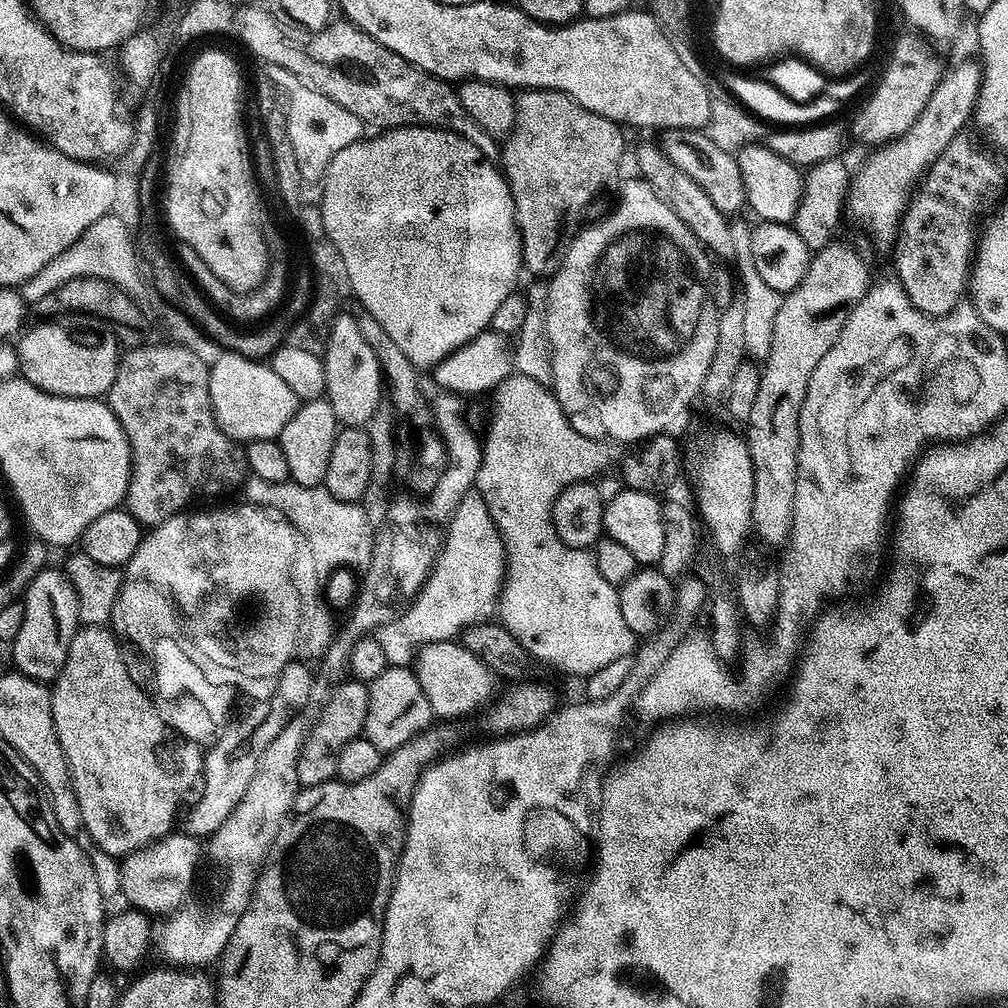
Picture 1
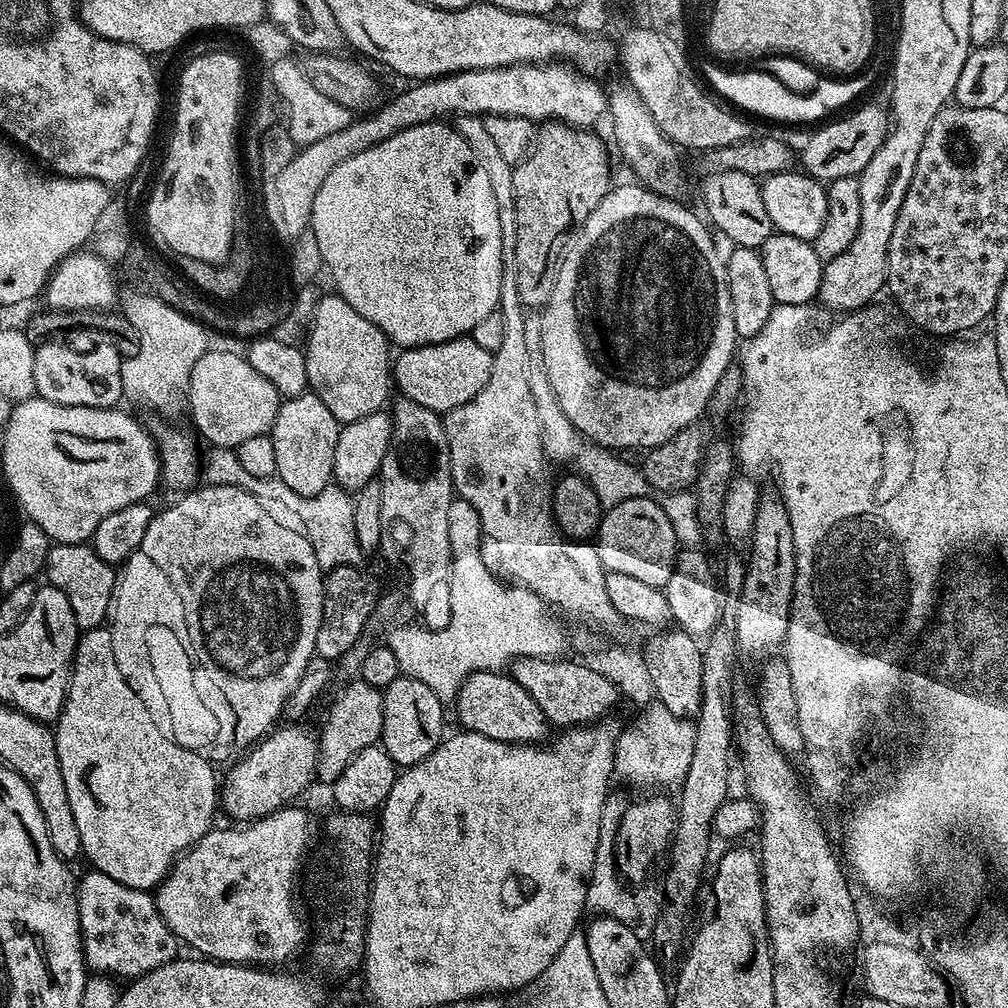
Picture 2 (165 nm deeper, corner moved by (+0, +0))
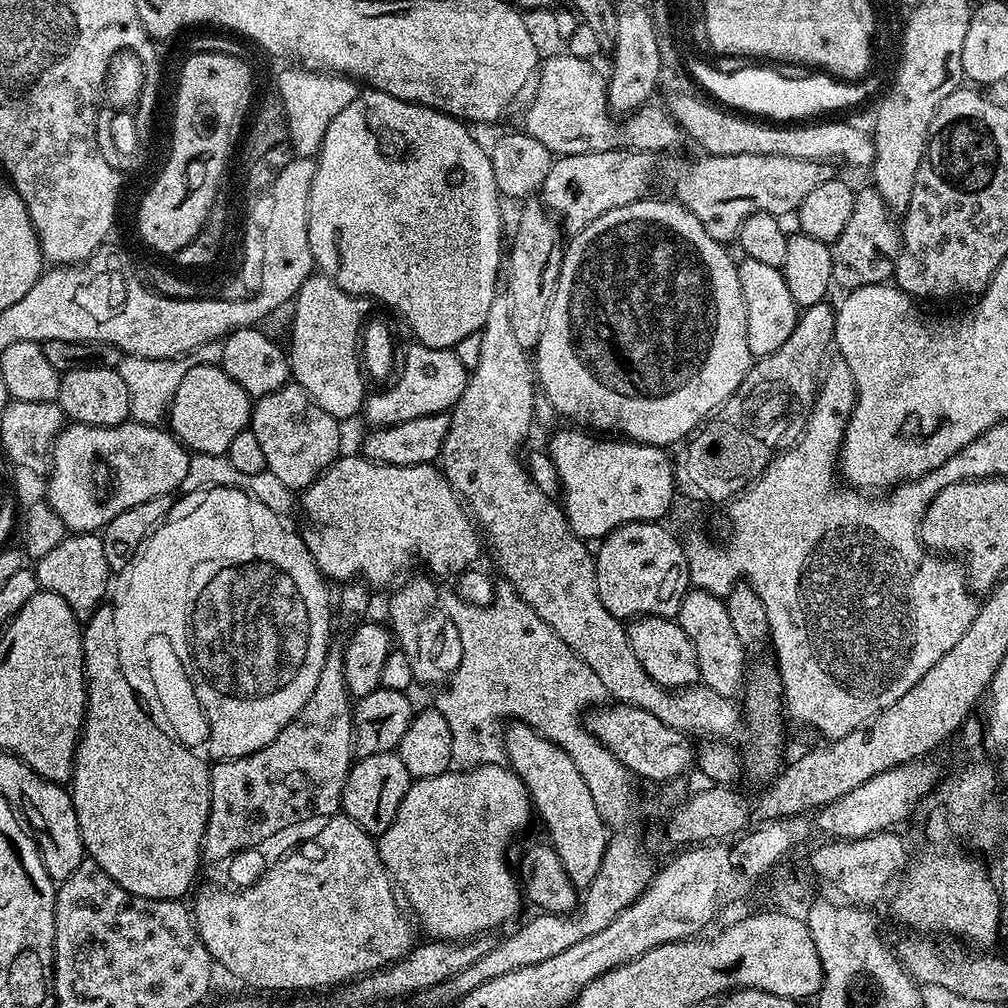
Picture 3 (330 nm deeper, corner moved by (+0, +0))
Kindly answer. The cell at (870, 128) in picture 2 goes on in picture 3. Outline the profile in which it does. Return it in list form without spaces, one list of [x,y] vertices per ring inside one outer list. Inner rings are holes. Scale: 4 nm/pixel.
[[[738,154],[737,156],[701,155],[701,160],[693,162],[689,168],[684,168],[676,176],[676,193],[674,199],[677,204],[690,210],[698,222],[704,224],[706,234],[714,238],[719,244],[727,245],[728,240],[735,241],[740,235],[740,228],[744,220],[750,218],[754,212],[765,212],[777,218],[784,218],[787,212],[795,213],[806,194],[810,190],[818,190],[822,182],[833,179],[833,165],[822,160],[807,160],[806,158],[786,158],[782,154]]]

